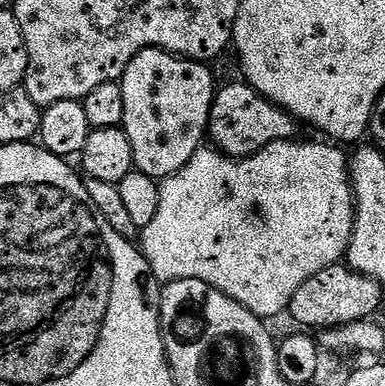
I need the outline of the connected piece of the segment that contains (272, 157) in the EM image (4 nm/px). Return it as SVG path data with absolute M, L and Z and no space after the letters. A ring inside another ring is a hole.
M296 141L273 142L255 156L240 160L226 158L216 148L202 148L195 152L195 156L191 156L187 165L179 168L179 172L164 179L160 183L159 208L155 212L155 220L151 220L151 224L143 227L143 238L145 234L143 253L146 260L149 261L154 279L161 284L176 282L179 278L203 280L203 284L211 284L215 288L219 288L219 292L231 296L231 300L243 304L243 308L247 308L257 318L270 320L269 318L277 318L280 314L284 315L288 311L295 292L299 292L299 288L303 284L307 284L307 280L311 280L311 276L338 265L348 255L349 241L353 235L353 193L349 185L347 154L344 154L341 151L344 149L337 144L316 146L315 143L309 142L306 146L297 145Z

